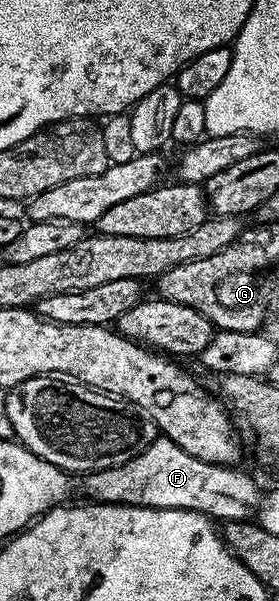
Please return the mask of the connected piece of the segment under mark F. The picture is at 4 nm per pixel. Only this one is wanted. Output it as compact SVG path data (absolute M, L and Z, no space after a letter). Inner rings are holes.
M159 436L132 460L119 466L92 470L85 475L82 490L98 504L143 506L157 510L191 510L211 520L241 522L251 517L260 501L254 478L237 465L217 466L200 460L171 438Z

